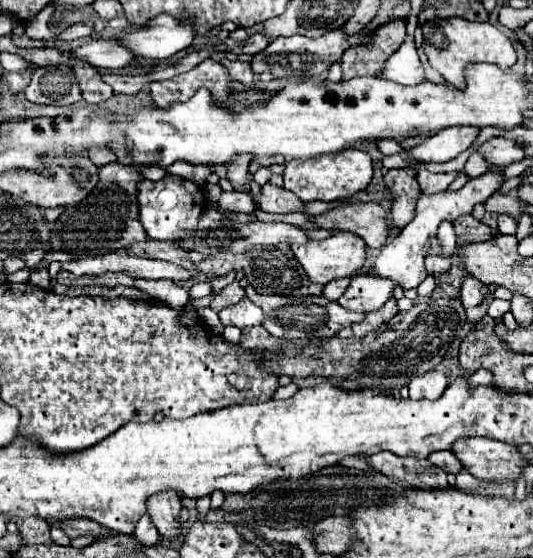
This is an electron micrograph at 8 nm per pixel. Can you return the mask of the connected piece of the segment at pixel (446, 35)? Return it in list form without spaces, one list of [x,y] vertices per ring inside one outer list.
[[[457,16],[445,20],[431,20],[423,26],[423,34],[425,34],[425,52],[429,56],[429,64],[455,88],[461,88],[461,84],[465,84],[467,64],[489,62],[507,70],[517,62],[517,54],[509,38],[489,22],[469,22]]]

